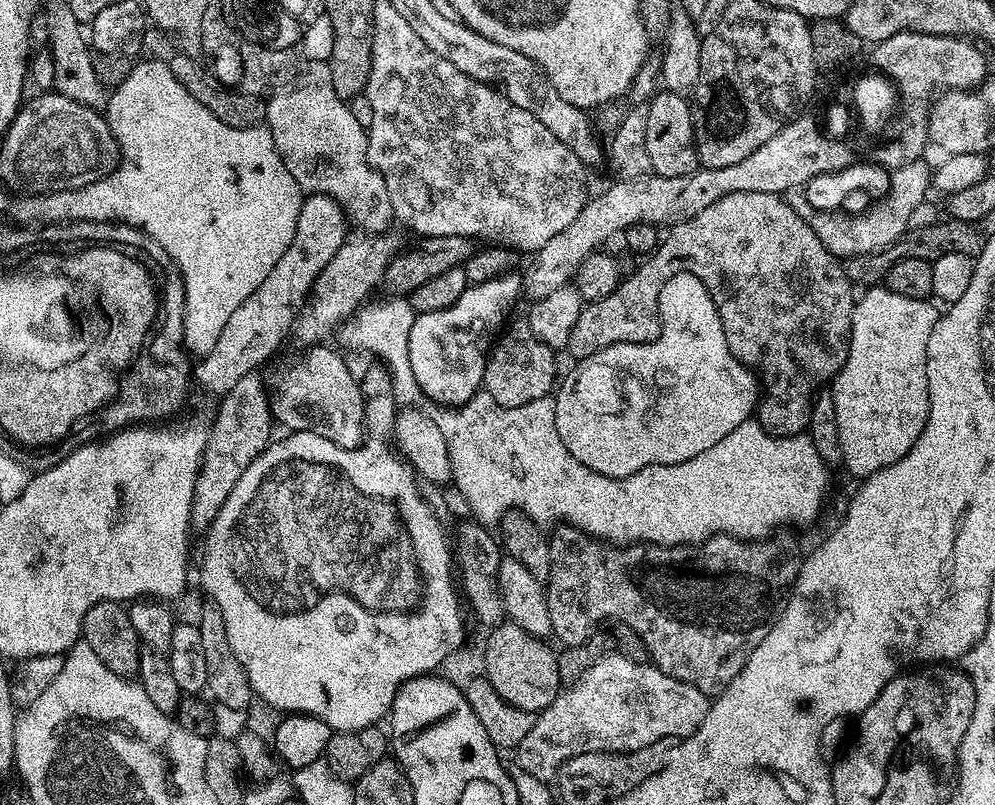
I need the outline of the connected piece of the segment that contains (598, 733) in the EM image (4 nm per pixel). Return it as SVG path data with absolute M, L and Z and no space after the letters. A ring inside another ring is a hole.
M625 656L602 658L602 662L594 662L586 674L582 674L576 683L567 685L557 694L554 702L550 702L548 708L538 713L530 726L530 734L522 738L514 750L514 756L520 763L517 764L519 771L552 782L560 767L578 754L642 750L642 746L650 746L650 742L658 742L667 736L683 738L694 734L694 730L702 726L709 707L710 698L705 692L678 678L670 678L651 662L631 660Z

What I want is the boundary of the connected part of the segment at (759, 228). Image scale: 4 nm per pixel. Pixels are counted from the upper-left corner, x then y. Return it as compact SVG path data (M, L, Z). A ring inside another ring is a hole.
M739 192L738 194L726 194L726 198L718 198L714 206L706 206L702 214L694 214L686 222L678 222L671 225L663 233L662 239L655 252L647 257L632 273L625 275L620 285L606 298L585 303L578 314L578 322L574 322L574 330L570 330L570 342L566 349L567 355L572 355L573 361L590 358L590 354L598 354L598 350L606 350L606 346L614 346L622 342L634 342L635 344L648 344L658 339L662 327L662 297L666 282L674 278L674 274L689 272L694 274L706 286L718 314L722 318L722 330L726 334L726 342L730 346L730 354L734 359L742 361L745 366L758 373L758 379L762 385L762 395L759 404L756 405L755 419L772 436L798 436L807 433L810 414L812 413L812 402L814 397L821 391L823 386L831 385L837 374L846 366L848 357L848 343L852 337L852 310L854 307L854 285L846 278L844 265L814 234L812 227L806 223L791 206L791 203L783 195L774 192Z

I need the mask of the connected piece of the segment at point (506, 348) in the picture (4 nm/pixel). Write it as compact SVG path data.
M527 326L512 328L488 353L484 371L483 391L489 392L494 402L503 408L526 406L538 398L549 395L557 387L556 376L557 353L546 342L538 342Z

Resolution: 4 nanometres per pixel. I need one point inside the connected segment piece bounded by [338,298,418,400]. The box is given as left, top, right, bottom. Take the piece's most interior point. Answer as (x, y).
(383, 328)

